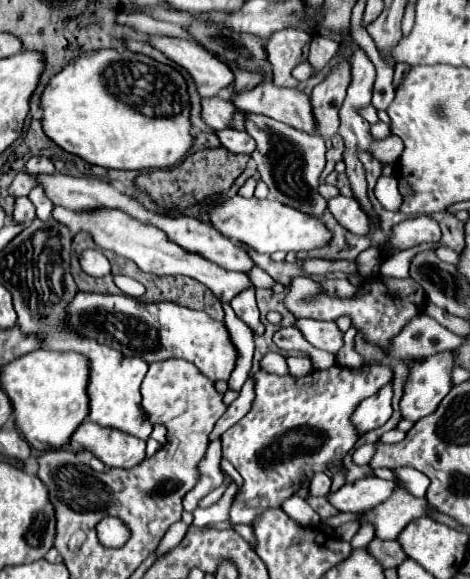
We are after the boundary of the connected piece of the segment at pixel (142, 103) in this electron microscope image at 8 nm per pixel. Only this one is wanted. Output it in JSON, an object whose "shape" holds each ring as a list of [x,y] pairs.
{"shape":[[[101,49],[75,57],[43,89],[39,97],[43,133],[63,151],[107,169],[167,169],[183,161],[193,145],[189,95],[185,79],[169,65],[127,49]]]}

